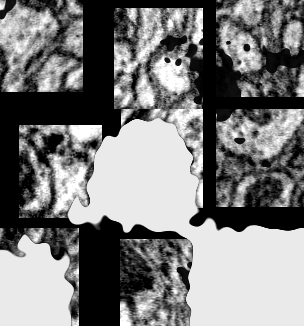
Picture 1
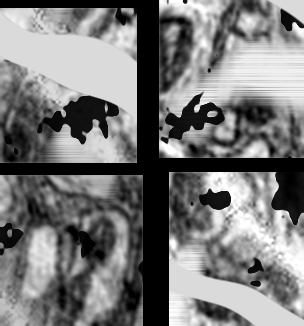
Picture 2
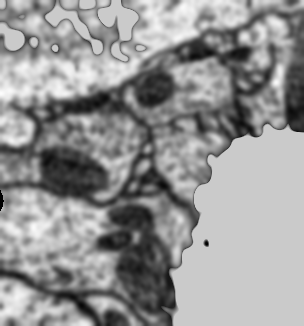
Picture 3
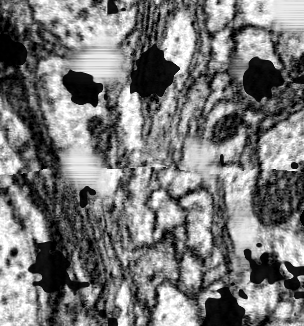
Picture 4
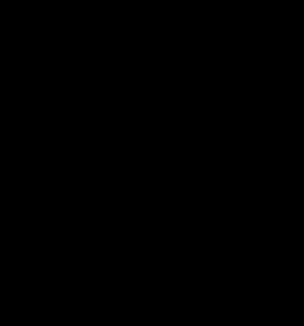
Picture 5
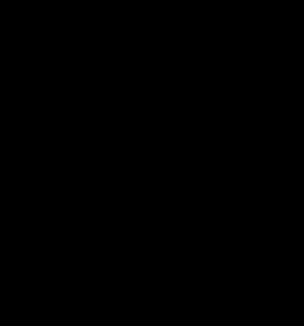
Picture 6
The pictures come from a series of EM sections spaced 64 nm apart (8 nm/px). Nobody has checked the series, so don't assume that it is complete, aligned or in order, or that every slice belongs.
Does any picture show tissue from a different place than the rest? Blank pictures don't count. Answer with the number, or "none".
3

